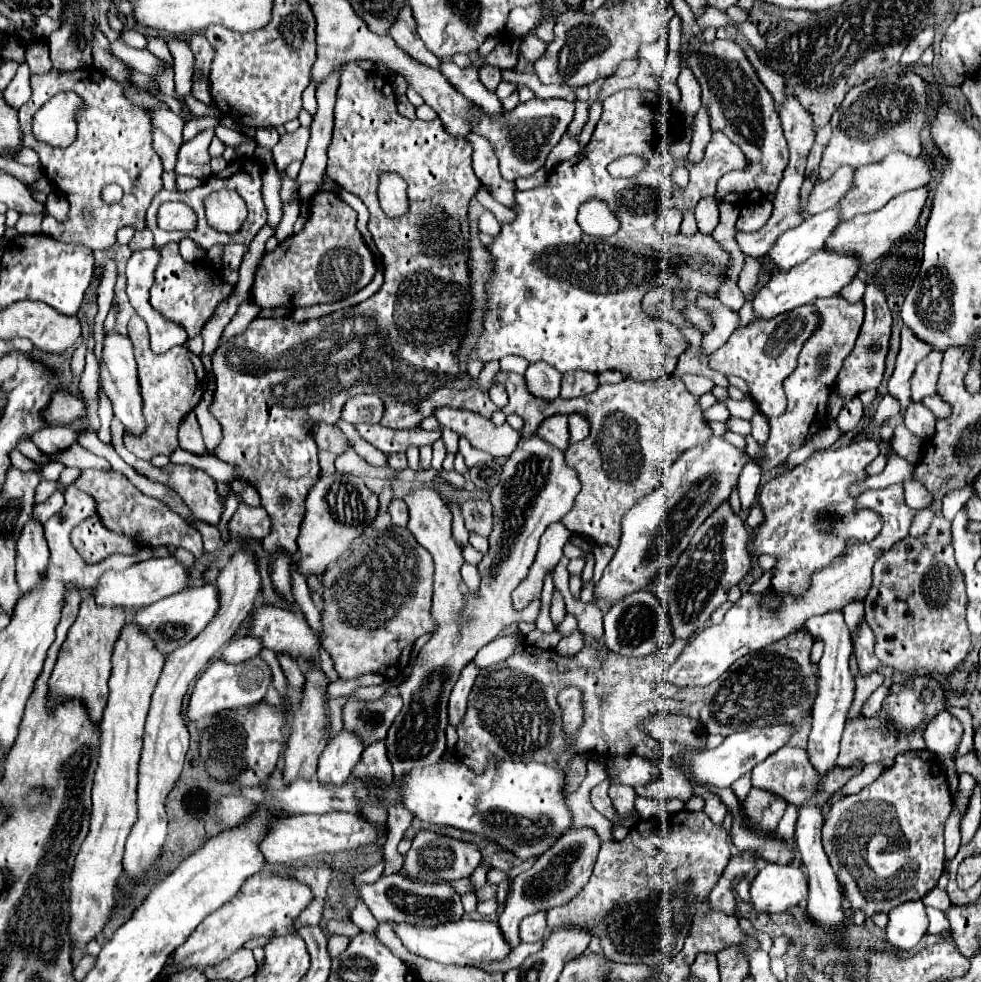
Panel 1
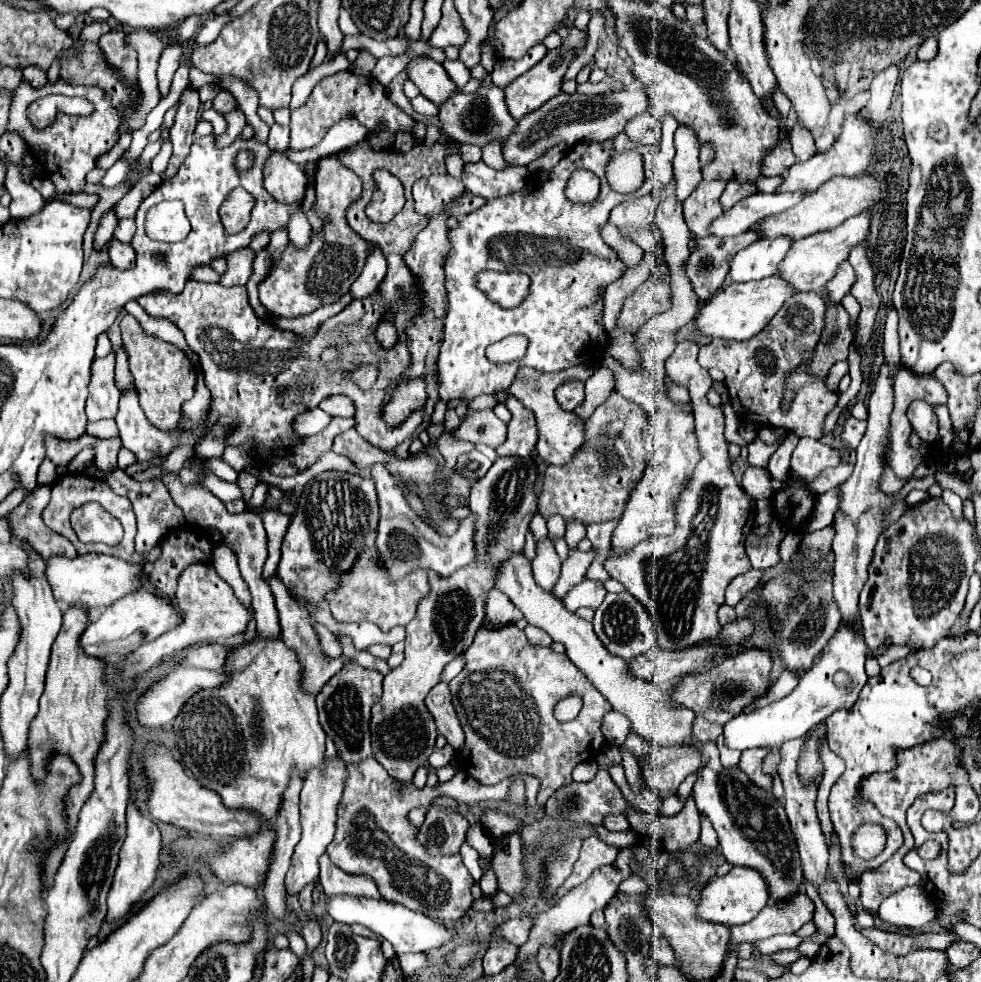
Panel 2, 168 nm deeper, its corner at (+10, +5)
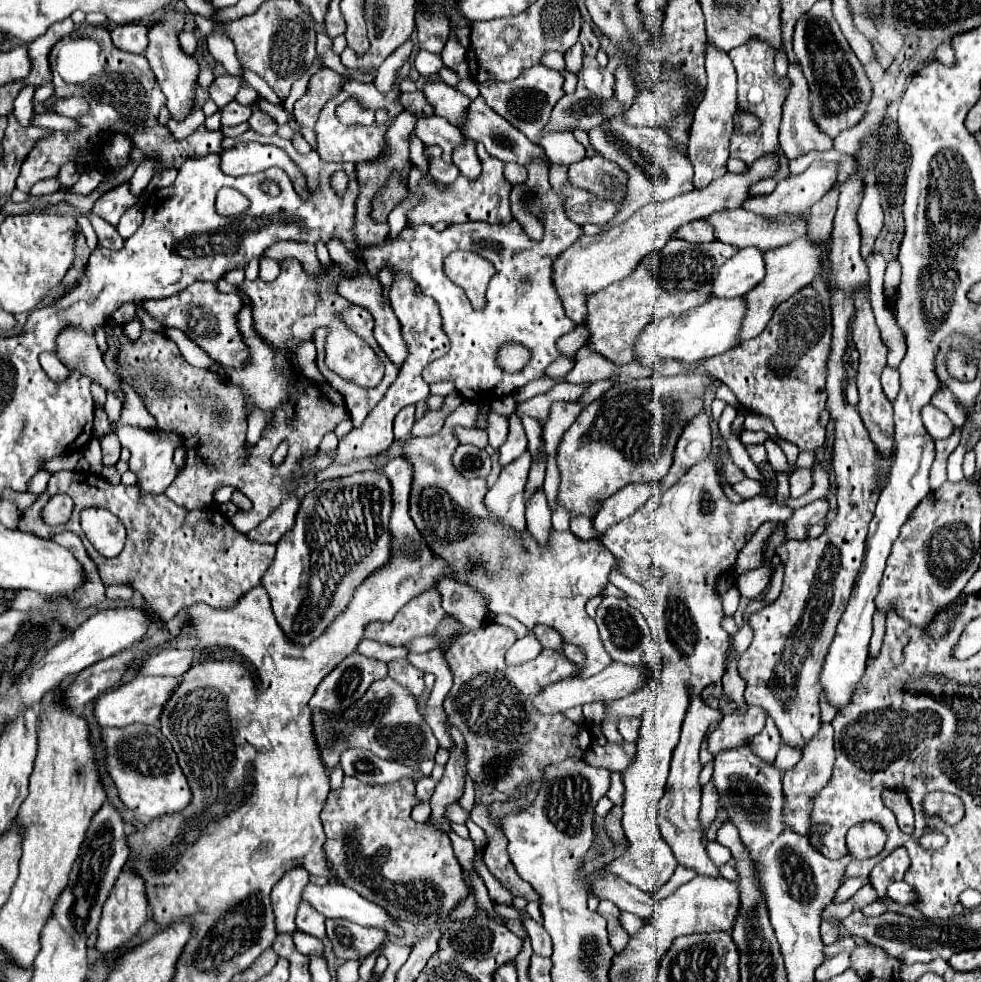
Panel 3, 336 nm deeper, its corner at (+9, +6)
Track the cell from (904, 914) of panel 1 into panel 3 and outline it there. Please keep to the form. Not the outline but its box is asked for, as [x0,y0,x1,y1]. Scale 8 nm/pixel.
[887,882,915,906]

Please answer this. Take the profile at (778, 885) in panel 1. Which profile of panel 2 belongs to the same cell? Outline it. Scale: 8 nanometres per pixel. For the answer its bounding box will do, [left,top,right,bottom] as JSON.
[696,867,768,927]

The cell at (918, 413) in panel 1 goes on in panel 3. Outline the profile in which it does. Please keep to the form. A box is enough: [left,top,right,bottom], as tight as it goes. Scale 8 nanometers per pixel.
[921,404,953,438]

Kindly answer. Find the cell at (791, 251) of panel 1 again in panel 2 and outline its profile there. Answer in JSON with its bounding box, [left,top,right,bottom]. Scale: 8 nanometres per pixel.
[728,239,792,283]

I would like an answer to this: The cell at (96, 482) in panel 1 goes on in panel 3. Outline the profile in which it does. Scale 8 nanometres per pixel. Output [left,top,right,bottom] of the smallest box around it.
[81,509,126,556]

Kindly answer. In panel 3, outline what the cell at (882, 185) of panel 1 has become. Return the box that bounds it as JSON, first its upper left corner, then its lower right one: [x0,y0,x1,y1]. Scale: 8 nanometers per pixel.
[705,208,809,250]

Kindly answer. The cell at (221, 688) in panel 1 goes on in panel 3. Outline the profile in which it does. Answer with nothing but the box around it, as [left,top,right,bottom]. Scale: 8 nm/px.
[95,676,181,728]

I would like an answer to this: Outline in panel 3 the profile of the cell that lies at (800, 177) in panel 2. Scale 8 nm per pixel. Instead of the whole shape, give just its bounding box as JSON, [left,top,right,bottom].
[743,162,839,218]

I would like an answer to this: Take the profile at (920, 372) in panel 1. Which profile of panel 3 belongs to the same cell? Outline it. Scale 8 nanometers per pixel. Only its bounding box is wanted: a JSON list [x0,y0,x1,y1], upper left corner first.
[931,388,965,428]

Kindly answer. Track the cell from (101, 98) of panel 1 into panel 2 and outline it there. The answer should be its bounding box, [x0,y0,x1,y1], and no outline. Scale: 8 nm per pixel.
[8,79,120,193]

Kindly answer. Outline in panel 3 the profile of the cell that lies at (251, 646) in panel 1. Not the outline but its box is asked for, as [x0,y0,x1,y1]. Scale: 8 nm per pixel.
[139,648,193,676]

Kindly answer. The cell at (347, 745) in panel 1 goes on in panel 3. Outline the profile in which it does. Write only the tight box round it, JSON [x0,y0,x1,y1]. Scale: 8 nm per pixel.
[271,864,309,934]

